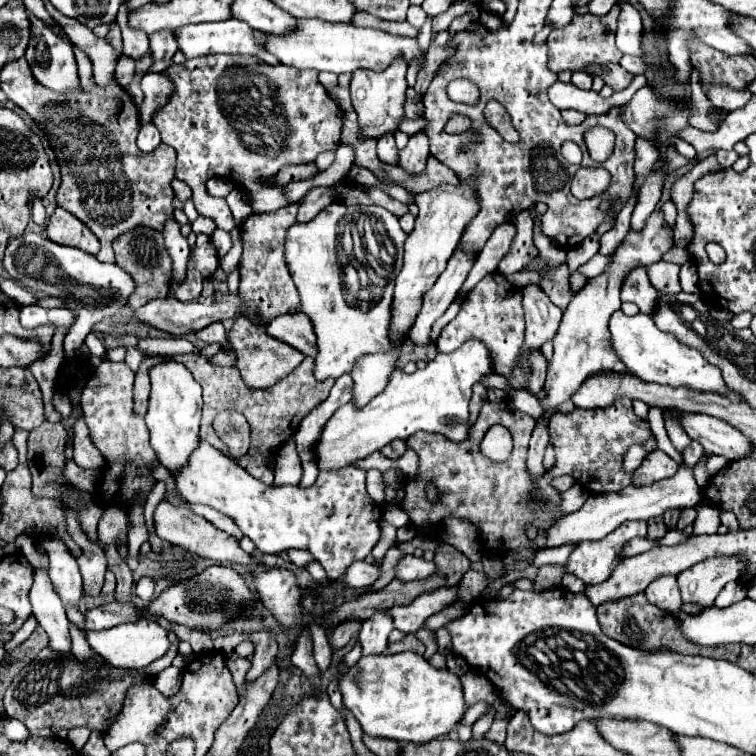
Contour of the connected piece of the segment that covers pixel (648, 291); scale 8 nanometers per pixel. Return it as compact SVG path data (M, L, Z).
M632 269L630 277L622 281L622 301L636 303L646 315L652 313L654 303L658 301L658 291L650 285L646 269Z

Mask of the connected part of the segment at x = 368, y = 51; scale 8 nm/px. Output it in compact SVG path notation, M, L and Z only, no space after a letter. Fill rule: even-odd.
M296 19L298 33L290 33L290 37L274 37L266 35L266 53L272 53L280 59L280 63L296 67L296 69L314 69L314 71L330 71L330 73L352 73L356 69L374 69L382 71L390 65L396 55L402 55L406 61L420 53L416 39L396 37L378 29L362 29L352 23L330 23L318 19Z

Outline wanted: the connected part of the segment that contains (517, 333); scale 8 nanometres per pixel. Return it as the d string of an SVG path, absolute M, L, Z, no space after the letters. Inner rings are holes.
M490 273L476 285L476 289L470 291L470 297L464 301L464 307L460 309L456 319L450 321L442 329L442 333L436 341L436 347L442 353L452 353L466 341L476 339L486 345L494 373L510 377L510 373L516 367L526 369L526 365L530 365L530 369L526 369L526 373L530 373L528 389L532 391L532 395L538 395L538 391L542 389L544 379L546 379L548 363L546 363L546 357L542 355L542 351L526 353L526 349L524 349L524 317L522 315L524 315L524 311L522 311L521 290L517 291L516 287L512 287L512 283L508 283L502 273ZM486 305L492 305L492 307L486 309Z

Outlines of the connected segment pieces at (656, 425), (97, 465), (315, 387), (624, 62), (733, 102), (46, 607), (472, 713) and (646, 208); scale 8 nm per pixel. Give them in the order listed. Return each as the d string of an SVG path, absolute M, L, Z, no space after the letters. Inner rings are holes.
M652 407L650 413L648 413L648 423L650 423L650 429L652 429L654 437L656 437L658 449L662 449L666 455L670 455L676 463L682 463L682 455L678 455L674 445L668 441L668 435L666 435L666 429L664 429L664 415L662 415L662 411Z
M80 415L74 421L74 461L84 469L104 469L104 457L98 451L98 447L90 441L88 425L84 421L84 415Z
M180 355L174 359L186 363L186 367L192 371L194 379L204 389L200 437L208 439L210 445L214 445L216 449L222 449L222 453L228 455L228 449L224 449L224 443L220 443L220 437L212 429L212 419L216 417L216 413L220 413L224 409L242 413L250 423L252 443L250 443L250 451L246 453L246 459L238 459L238 463L252 477L260 479L266 485L272 485L272 481L274 481L274 473L268 469L268 453L276 451L288 437L292 437L296 433L300 421L328 397L328 393L334 385L334 379L314 381L314 375L312 375L314 359L312 357L306 357L302 361L302 365L298 365L298 369L294 369L294 373L290 373L290 377L284 377L282 381L278 381L278 385L274 385L270 389L246 389L246 383L240 379L240 373L236 367L218 367L200 355ZM258 453L262 453L262 457L256 457Z
M624 55L622 59L620 59L620 65L622 67L626 67L630 73L634 73L634 75L638 75L638 73L644 73L650 65L646 65L640 57L630 57L630 55Z
M706 83L706 85L702 85L702 89L716 107L722 107L726 111L734 111L734 109L742 107L752 97L752 93L748 89L734 89L726 83Z
M36 569L34 571L34 585L30 591L30 603L32 603L32 613L38 621L38 625L48 633L50 639L50 649L54 653L68 655L70 653L70 621L64 613L64 605L58 599L48 573Z
M478 703L478 705L472 705L472 707L468 707L466 709L466 713L462 715L462 719L460 719L460 723L458 725L472 725L482 713L486 713L486 709L488 709L488 705L486 703Z
M652 171L640 191L640 201L632 213L632 221L630 221L630 229L642 229L642 225L646 223L646 217L650 217L650 213L654 211L660 193L662 193L662 183L664 183L664 175L662 171Z

